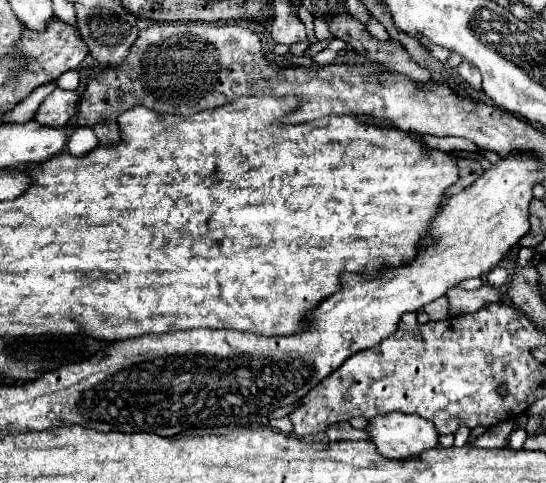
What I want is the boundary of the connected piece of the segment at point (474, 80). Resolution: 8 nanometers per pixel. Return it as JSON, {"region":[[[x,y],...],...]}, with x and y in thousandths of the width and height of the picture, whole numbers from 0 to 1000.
{"region":[[[844,128],[837,137],[837,149],[848,161],[848,170],[855,170],[863,182],[870,182],[870,186],[881,182],[881,153],[877,153],[877,145],[870,137],[863,137],[859,128]]]}

